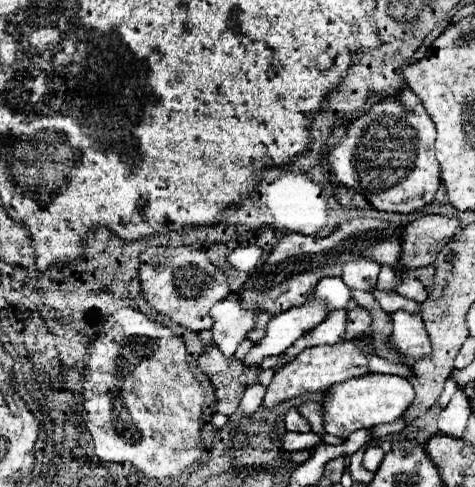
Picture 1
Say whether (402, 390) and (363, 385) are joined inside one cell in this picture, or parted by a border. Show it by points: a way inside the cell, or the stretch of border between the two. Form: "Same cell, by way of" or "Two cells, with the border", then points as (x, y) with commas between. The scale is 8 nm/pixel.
Same cell, by way of (383, 386)

